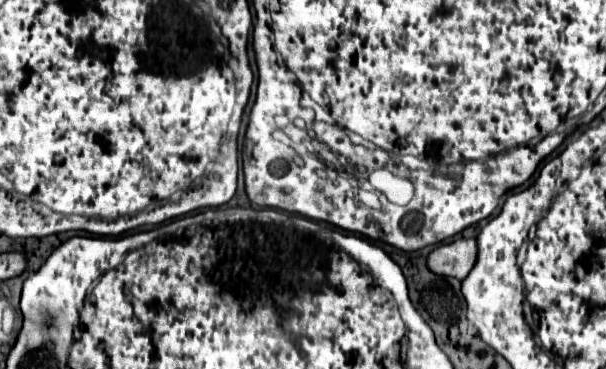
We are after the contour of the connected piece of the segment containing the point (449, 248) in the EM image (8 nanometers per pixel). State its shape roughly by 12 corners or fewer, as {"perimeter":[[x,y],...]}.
{"perimeter":[[474,238],[434,248],[428,268],[464,280],[474,268]]}

